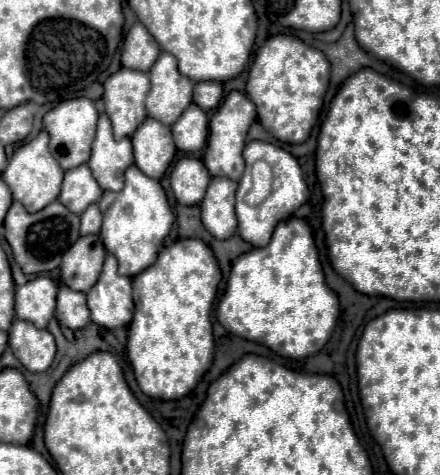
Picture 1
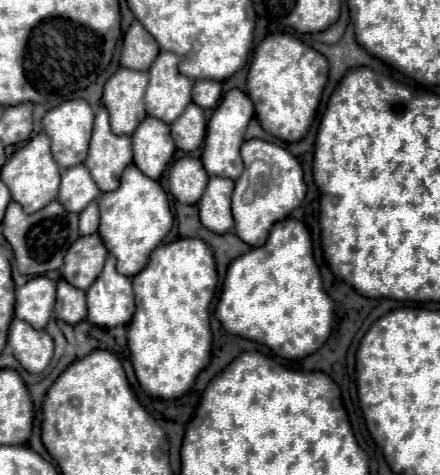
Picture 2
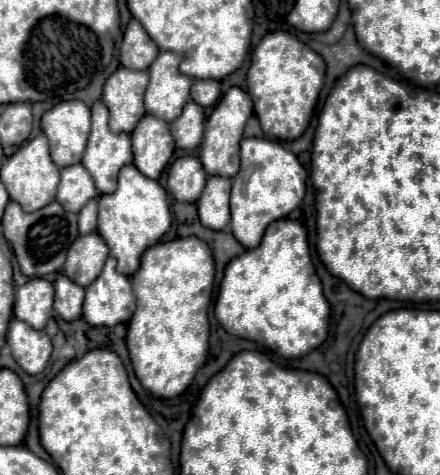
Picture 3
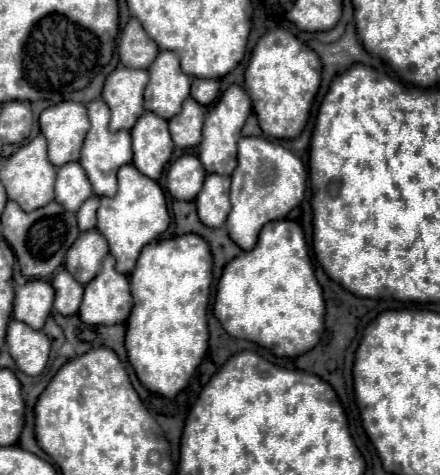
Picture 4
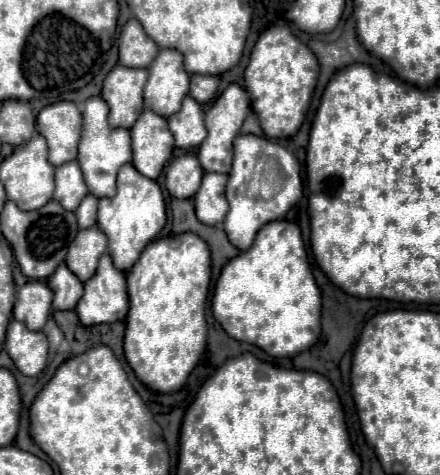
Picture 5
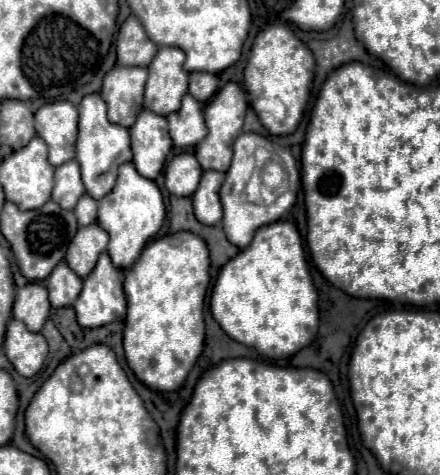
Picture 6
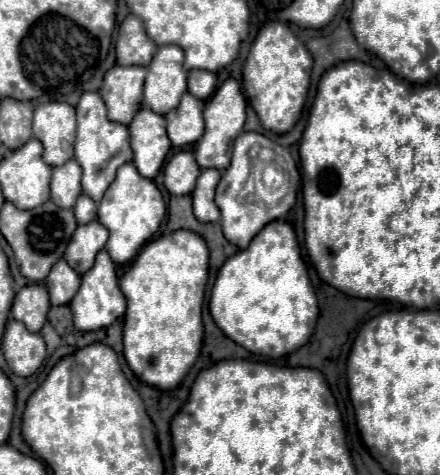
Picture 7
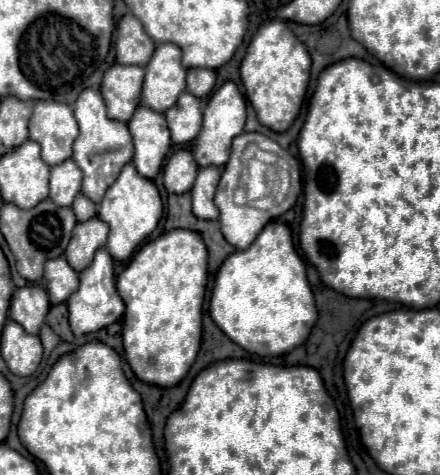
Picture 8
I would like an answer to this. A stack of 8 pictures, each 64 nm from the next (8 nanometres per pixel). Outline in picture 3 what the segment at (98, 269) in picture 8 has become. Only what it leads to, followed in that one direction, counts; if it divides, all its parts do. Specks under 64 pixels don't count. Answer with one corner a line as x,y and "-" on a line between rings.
108,256
102,274
86,288
82,318
90,326
126,324
136,310
134,302
128,276
116,272
116,260

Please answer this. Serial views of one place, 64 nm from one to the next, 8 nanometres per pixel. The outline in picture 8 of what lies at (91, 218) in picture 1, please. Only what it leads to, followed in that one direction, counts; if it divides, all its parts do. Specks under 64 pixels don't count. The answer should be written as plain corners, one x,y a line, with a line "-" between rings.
78,194
76,200
74,200
74,204
72,204
72,210
76,212
78,220
90,220
92,216
96,216
98,206
92,204
84,194

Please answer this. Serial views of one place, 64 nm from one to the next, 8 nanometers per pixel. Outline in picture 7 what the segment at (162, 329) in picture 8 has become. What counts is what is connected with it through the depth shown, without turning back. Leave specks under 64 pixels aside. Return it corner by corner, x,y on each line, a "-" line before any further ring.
176,230
148,242
120,278
128,308
124,318
124,356
139,380
160,390
176,388
203,345
202,307
208,280
206,242
188,230

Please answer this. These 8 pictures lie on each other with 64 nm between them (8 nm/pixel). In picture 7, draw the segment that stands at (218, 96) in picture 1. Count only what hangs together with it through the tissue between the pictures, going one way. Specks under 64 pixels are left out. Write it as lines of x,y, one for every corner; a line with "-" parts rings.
204,70
188,72
188,92
200,100
208,100
216,90
216,74

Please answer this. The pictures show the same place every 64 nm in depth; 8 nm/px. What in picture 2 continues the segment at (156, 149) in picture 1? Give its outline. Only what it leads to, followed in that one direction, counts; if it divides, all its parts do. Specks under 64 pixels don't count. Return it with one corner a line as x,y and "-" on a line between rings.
146,116
132,134
134,164
152,180
158,180
174,154
174,140
168,124

